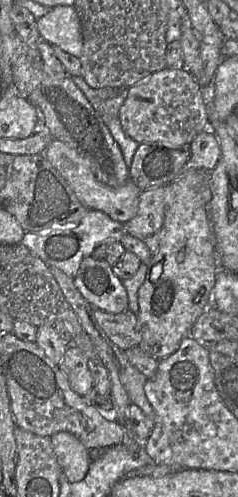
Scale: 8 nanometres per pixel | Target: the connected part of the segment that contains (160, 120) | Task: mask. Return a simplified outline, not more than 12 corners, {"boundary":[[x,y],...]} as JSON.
{"boundary":[[168,67],[126,89],[118,119],[138,144],[189,148],[204,93]]}

